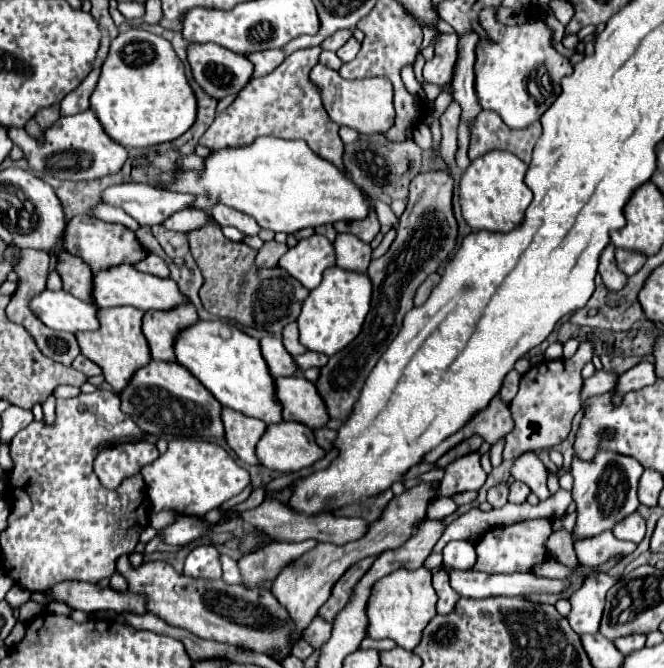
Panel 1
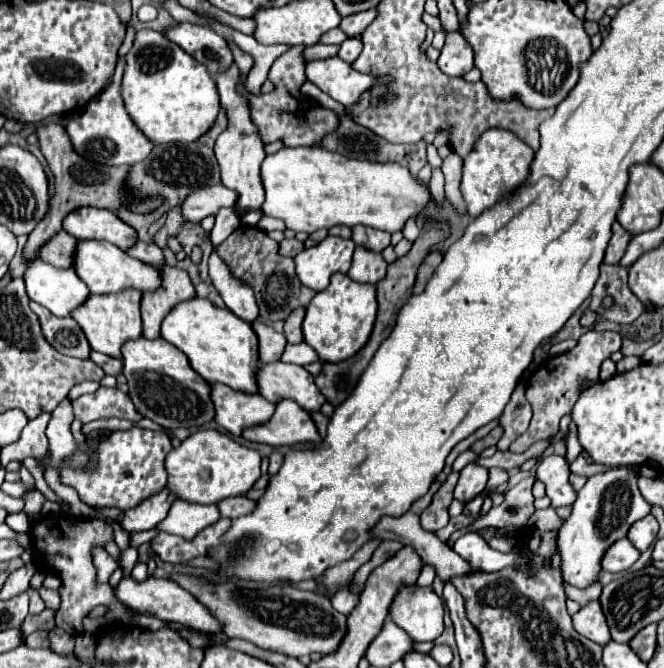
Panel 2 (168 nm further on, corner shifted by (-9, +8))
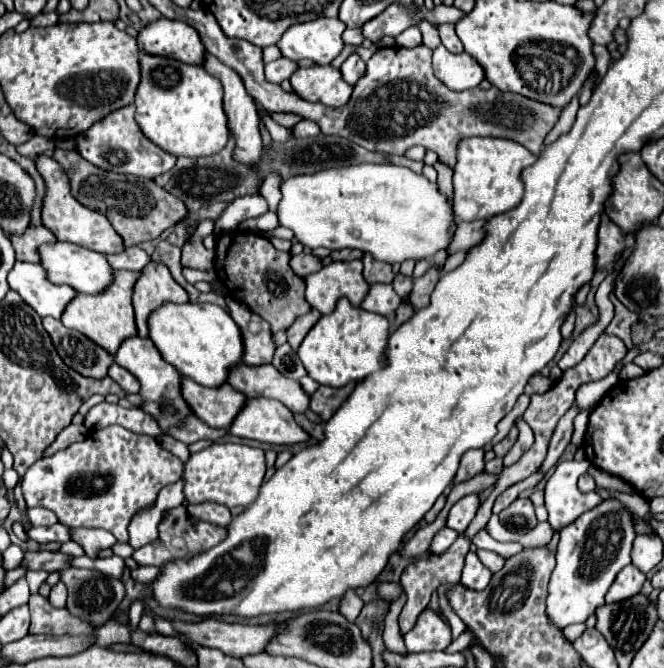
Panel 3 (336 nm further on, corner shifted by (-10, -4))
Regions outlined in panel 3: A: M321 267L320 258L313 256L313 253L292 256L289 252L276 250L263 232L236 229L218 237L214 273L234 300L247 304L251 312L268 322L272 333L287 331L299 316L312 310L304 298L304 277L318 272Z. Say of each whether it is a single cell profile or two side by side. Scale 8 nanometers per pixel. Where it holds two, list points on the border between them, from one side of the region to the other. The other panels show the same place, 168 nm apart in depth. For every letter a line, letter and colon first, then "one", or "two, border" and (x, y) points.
A: two, border (292, 256), (289, 266), (294, 273), (303, 278)

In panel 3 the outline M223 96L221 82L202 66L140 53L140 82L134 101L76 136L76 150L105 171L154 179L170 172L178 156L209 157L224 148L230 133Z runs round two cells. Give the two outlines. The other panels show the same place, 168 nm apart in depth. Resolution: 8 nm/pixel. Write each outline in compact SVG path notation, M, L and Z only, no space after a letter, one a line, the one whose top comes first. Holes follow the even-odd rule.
M140 53L140 82L132 102L143 134L173 156L209 157L220 152L230 138L223 108L221 82L202 66L153 54Z
M133 103L103 116L93 123L83 135L76 136L76 150L85 160L98 168L117 174L154 179L170 172L175 167L177 157L151 142L137 125L136 109Z

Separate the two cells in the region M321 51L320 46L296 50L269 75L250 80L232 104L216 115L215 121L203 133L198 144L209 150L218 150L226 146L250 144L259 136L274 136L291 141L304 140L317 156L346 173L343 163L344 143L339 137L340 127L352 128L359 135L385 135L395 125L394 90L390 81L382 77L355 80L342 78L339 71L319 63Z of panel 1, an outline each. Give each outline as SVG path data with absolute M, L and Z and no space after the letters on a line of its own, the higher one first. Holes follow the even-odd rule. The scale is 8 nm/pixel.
M320 46L296 50L269 75L250 80L232 104L216 115L215 121L203 133L198 144L209 150L218 150L226 146L250 144L259 136L304 140L317 156L346 173L340 127L329 118L323 105L321 89L310 78L311 69L319 63L321 51Z
M320 63L313 66L310 78L321 89L323 105L329 118L339 127L347 126L359 135L385 135L395 125L394 90L389 80L382 77L345 79L339 71Z

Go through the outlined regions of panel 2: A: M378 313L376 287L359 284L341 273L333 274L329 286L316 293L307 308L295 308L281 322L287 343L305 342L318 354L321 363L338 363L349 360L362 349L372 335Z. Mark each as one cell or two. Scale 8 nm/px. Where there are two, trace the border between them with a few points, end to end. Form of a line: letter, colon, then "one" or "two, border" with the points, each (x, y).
A: two, border (305, 309), (301, 323), (303, 340)

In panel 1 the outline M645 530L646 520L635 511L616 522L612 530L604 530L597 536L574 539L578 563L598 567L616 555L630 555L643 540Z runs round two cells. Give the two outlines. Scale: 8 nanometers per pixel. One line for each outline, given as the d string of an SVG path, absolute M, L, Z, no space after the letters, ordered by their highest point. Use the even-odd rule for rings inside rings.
M632 512L625 516L624 520L616 522L613 526L613 534L621 541L630 541L640 544L646 532L646 520L639 512Z
M604 530L597 536L574 539L578 563L586 567L598 567L619 554L630 555L637 545L636 542L618 540L612 530Z

